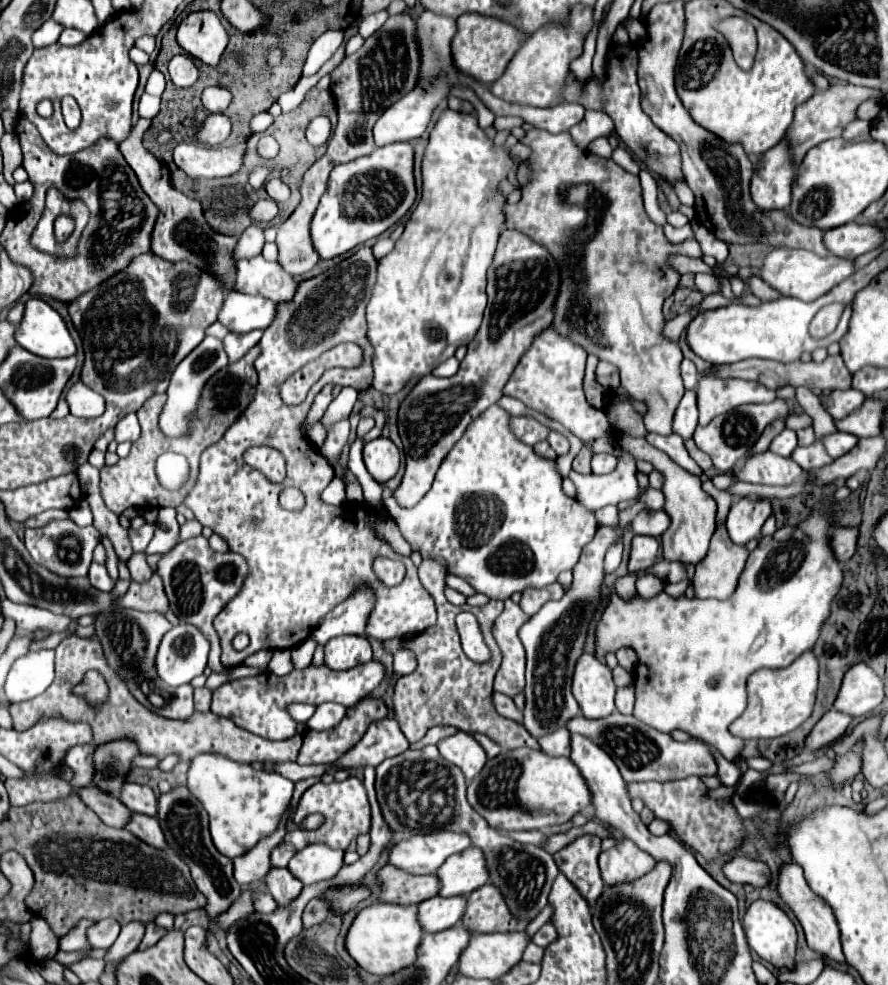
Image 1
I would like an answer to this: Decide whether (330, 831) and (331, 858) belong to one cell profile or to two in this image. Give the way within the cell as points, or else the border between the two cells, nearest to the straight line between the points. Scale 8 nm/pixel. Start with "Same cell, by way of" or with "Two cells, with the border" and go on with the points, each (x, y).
Two cells, with the border (288, 868), (290, 859), (298, 851), (312, 843), (325, 843), (330, 847), (345, 851)

